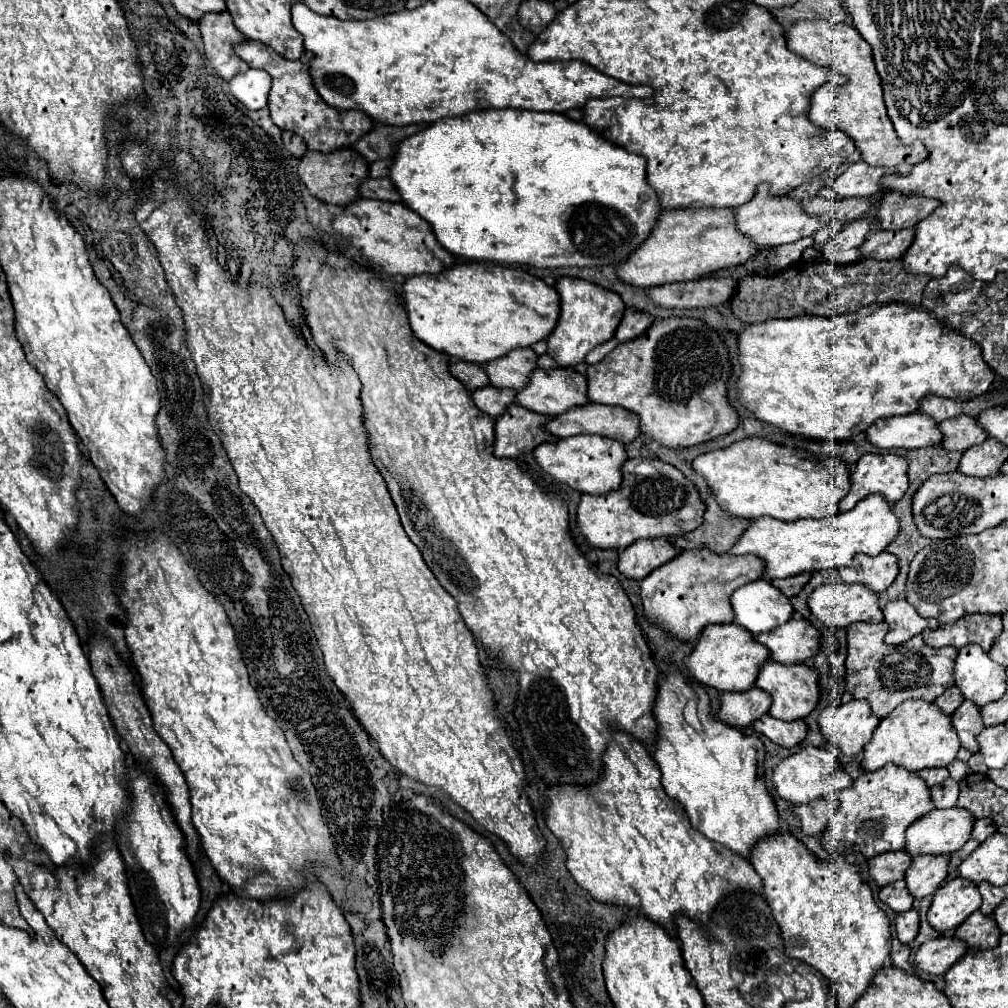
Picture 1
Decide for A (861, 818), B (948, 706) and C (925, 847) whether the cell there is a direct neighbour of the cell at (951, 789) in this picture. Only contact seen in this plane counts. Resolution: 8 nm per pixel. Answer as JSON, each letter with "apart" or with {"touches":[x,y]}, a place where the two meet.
{"A":{"touches":[931,797]},"B":"apart","C":{"touches":[944,808]}}

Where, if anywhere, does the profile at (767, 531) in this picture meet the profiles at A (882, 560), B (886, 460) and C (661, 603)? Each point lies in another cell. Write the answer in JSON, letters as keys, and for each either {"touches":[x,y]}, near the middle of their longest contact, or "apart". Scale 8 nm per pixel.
{"A":{"touches":[861,553]},"B":{"touches":[865,497]},"C":{"touches":[753,555]}}

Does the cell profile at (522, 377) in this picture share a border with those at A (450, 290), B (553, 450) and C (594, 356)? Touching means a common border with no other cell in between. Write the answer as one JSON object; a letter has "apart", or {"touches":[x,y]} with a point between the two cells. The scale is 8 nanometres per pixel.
{"A":{"touches":[507,353]},"B":"apart","C":"apart"}

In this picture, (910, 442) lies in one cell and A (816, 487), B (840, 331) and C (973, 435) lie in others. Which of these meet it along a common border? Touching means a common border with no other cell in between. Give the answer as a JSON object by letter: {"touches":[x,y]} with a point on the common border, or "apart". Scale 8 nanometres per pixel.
{"A":"apart","B":{"touches":[890,416]},"C":{"touches":[941,433]}}

